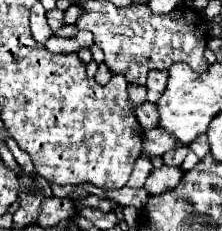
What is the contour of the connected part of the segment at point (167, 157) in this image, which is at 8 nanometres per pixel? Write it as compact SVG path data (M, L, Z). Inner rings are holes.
M180 147L180 149L176 149L176 151L164 153L162 159L164 159L166 165L176 165L176 167L180 167L182 161L184 161L184 157L186 157L186 153L188 153L188 149L182 149L182 147Z

